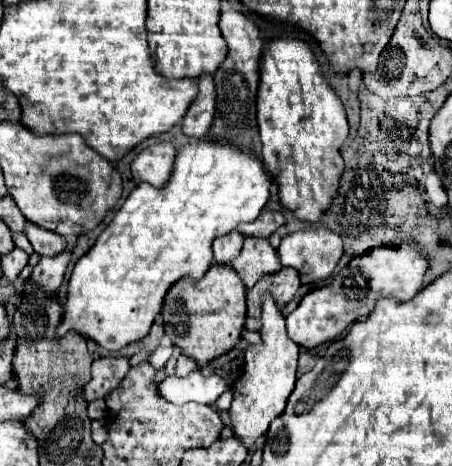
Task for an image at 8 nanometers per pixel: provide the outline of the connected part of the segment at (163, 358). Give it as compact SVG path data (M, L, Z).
M160 344L156 350L154 350L154 354L148 358L148 362L154 366L154 368L164 368L166 366L166 362L168 362L168 358L172 356L172 346L164 346L164 344Z

